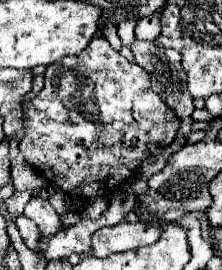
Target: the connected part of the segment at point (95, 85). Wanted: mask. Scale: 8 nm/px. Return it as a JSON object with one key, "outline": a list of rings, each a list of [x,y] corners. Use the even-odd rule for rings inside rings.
{"outline":[[[96,37],[76,57],[64,57],[48,65],[44,73],[44,89],[30,101],[22,103],[26,117],[26,133],[20,141],[20,153],[30,161],[50,183],[60,187],[64,193],[82,197],[86,207],[82,211],[70,211],[62,217],[62,227],[76,225],[80,219],[100,217],[116,191],[130,181],[142,161],[156,147],[168,147],[178,133],[178,117],[168,105],[150,89],[148,73],[124,59],[104,37]]]}

